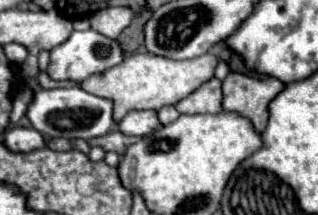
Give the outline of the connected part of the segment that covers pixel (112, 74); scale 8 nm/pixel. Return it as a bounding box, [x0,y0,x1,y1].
[81,52,219,121]

